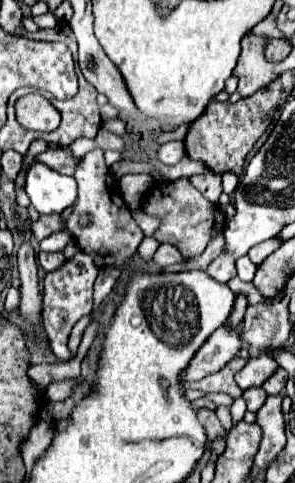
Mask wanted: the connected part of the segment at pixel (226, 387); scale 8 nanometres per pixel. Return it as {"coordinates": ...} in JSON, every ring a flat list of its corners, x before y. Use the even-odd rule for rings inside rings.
{"coordinates":[[233,358,229,364,225,364,225,368,221,368,219,372,211,374,211,376,205,376,203,380,199,382,185,382,183,388,201,390,201,392,223,392,223,394,229,394,231,398,241,398,243,396,243,390,235,384,233,376,245,366,247,360,243,358]]}

